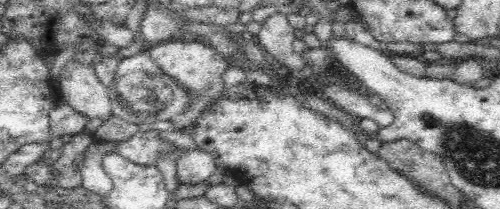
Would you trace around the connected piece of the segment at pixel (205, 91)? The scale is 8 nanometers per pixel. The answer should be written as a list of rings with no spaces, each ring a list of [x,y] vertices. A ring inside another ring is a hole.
[[[165,40],[159,44],[147,46],[146,51],[153,62],[161,67],[161,70],[176,78],[176,81],[192,94],[191,106],[187,108],[187,112],[170,119],[177,130],[190,132],[190,125],[195,124],[196,119],[205,110],[209,110],[213,102],[223,94],[223,90],[227,86],[224,84],[222,76],[229,64],[213,47],[200,41]]]

